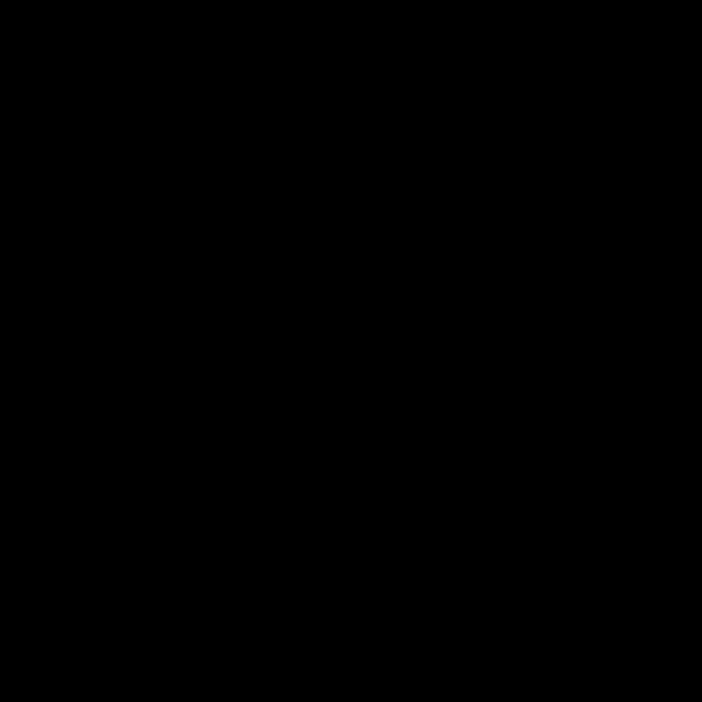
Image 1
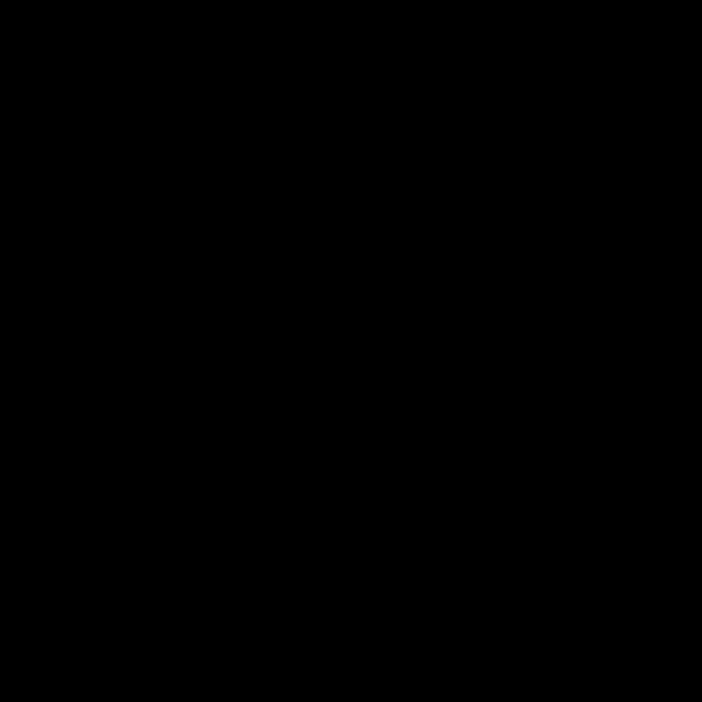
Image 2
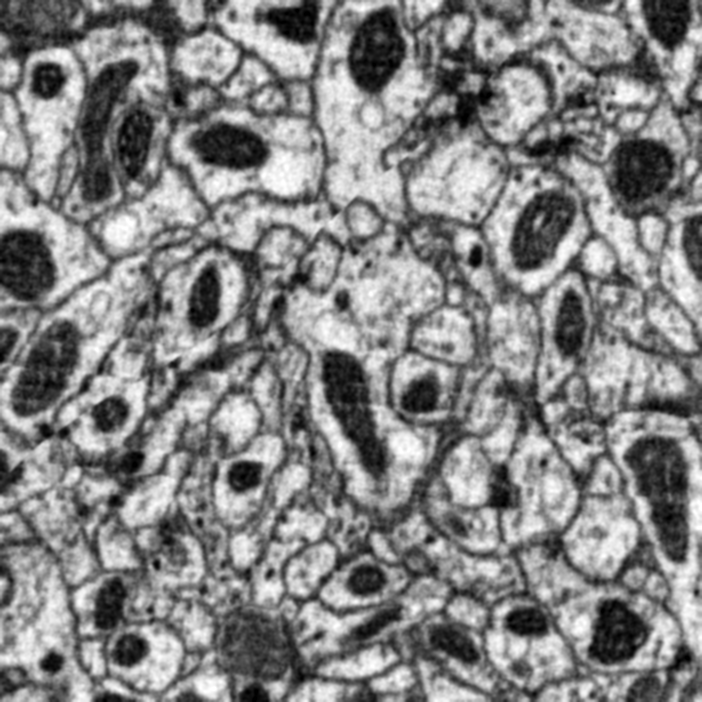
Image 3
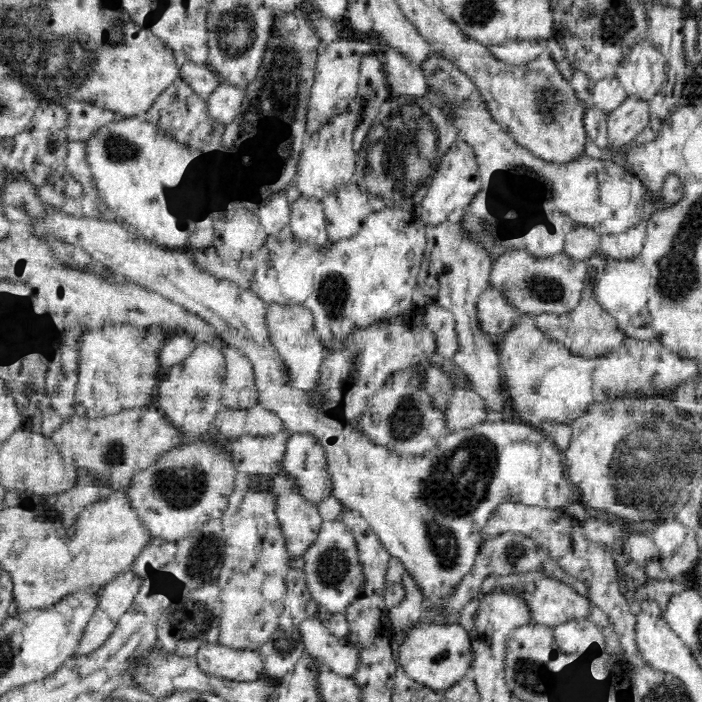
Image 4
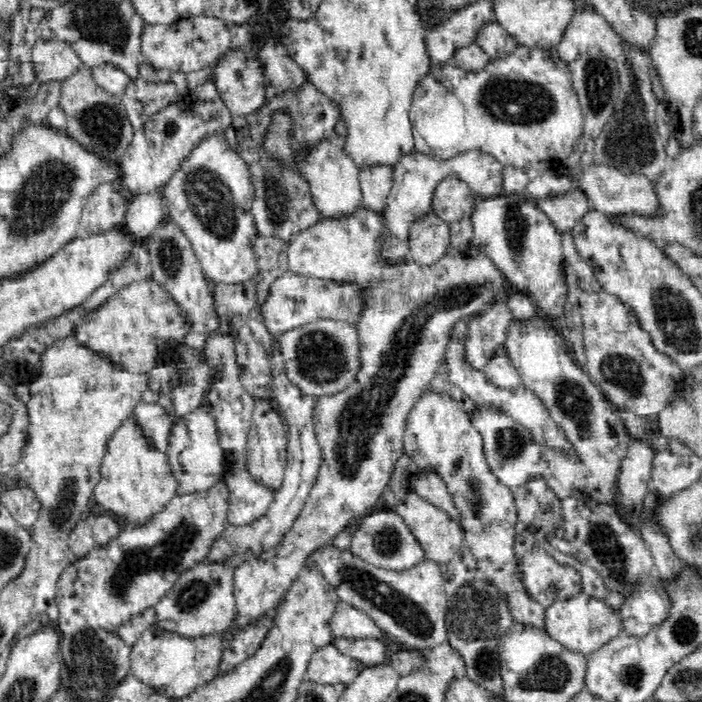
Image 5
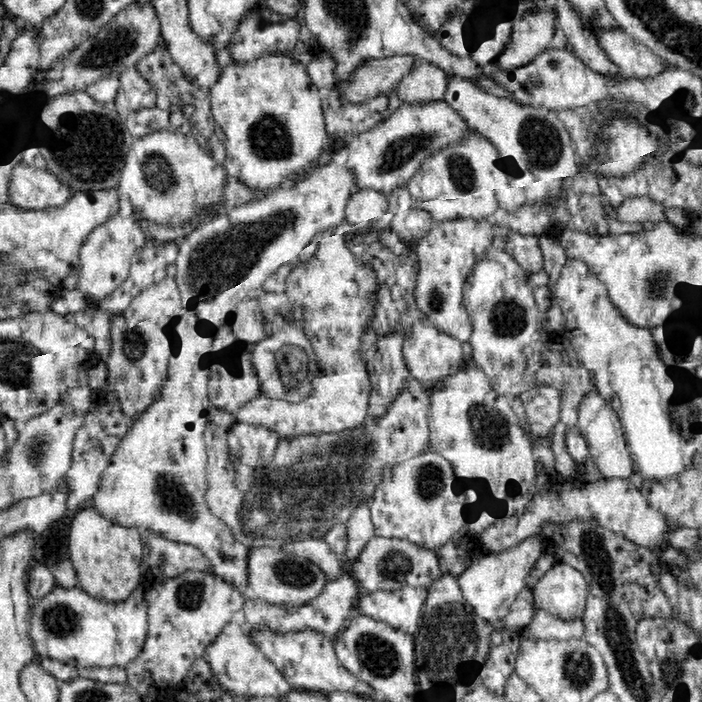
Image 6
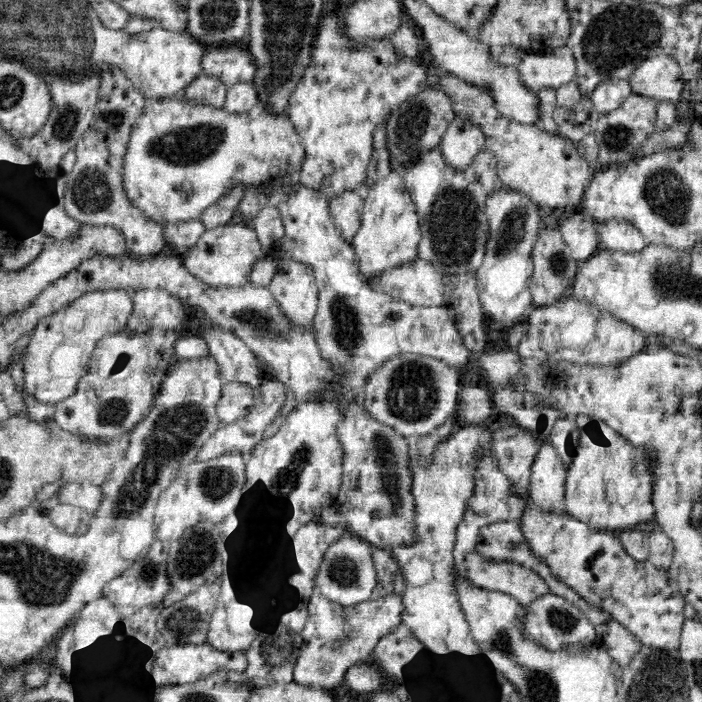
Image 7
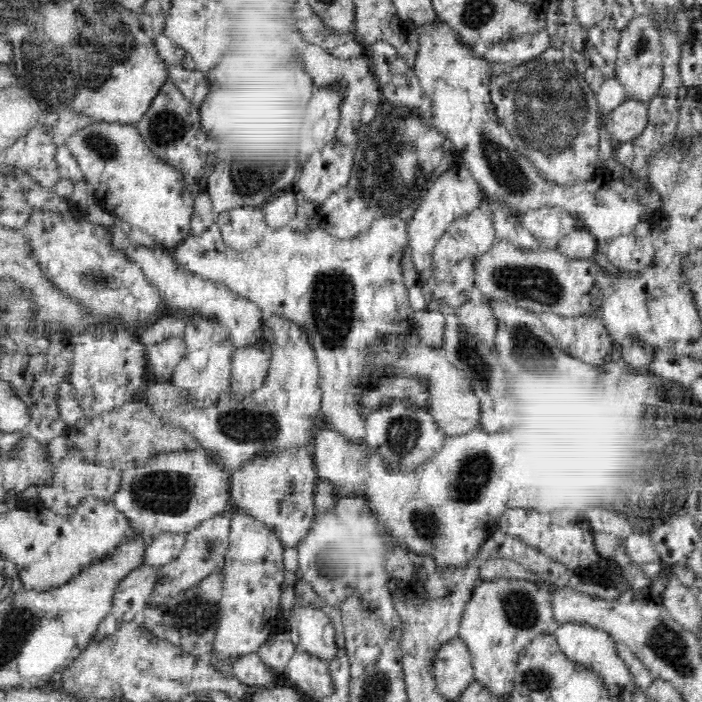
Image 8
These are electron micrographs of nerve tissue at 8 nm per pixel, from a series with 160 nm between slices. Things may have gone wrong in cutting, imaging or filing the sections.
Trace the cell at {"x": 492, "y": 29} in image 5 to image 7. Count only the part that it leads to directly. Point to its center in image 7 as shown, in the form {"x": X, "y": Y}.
{"x": 205, "y": 90}

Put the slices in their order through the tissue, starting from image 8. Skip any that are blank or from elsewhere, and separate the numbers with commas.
8, 4, 7, 5, 3, 6

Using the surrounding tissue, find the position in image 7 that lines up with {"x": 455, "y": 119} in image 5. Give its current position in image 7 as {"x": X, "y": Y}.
{"x": 265, "y": 154}

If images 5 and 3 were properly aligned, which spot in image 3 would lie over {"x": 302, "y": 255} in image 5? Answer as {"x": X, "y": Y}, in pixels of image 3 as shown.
{"x": 439, "y": 294}

